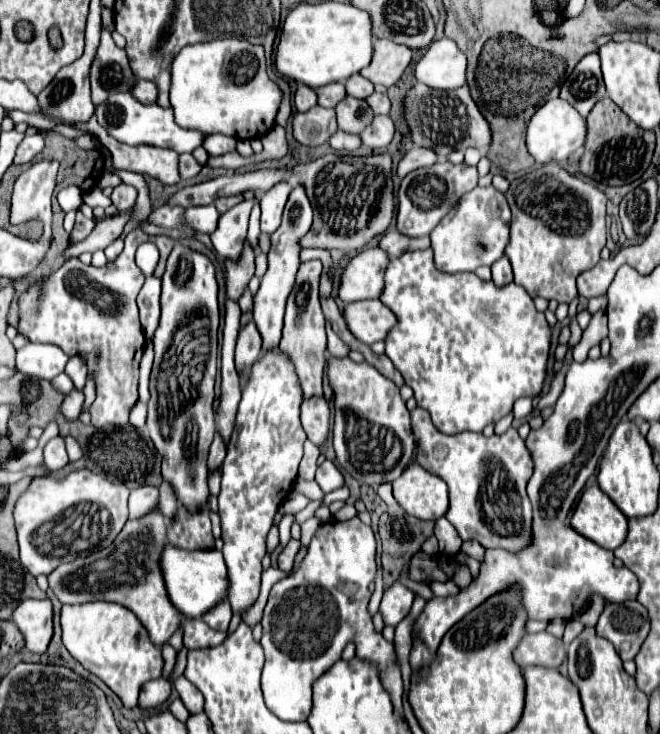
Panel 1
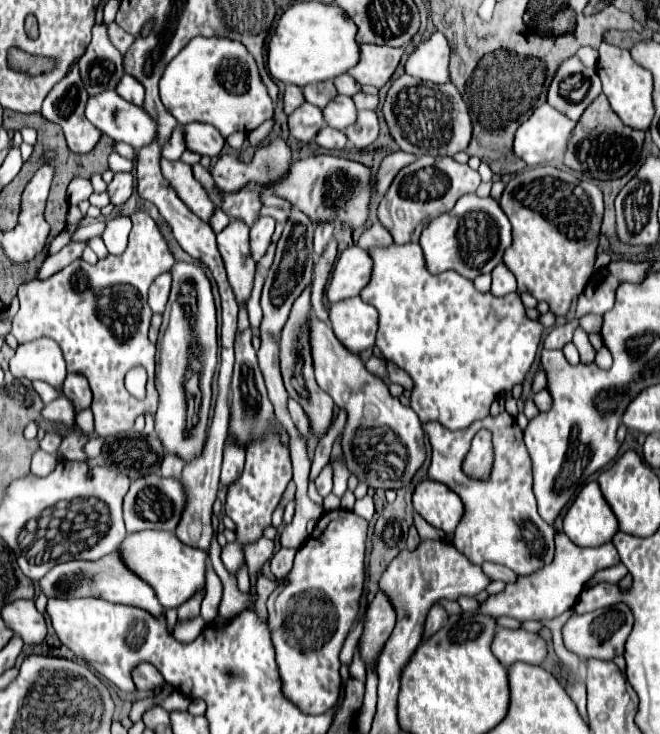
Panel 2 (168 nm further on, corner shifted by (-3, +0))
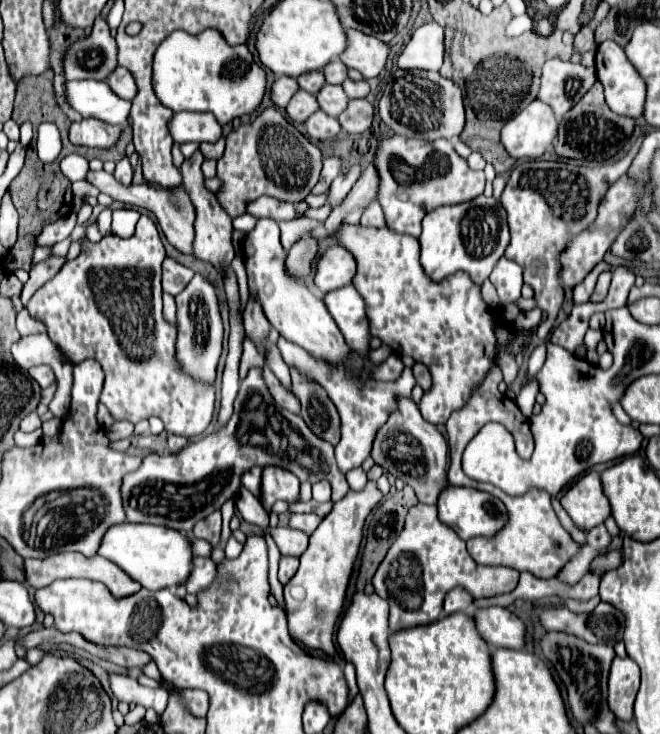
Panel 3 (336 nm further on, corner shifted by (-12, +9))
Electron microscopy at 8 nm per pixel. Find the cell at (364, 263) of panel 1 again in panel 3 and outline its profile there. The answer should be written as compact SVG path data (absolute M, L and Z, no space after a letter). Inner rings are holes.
M330 246L316 262L314 284L322 294L326 294L330 290L350 284L354 274L356 260L352 258L352 254L348 254L348 250L342 246Z

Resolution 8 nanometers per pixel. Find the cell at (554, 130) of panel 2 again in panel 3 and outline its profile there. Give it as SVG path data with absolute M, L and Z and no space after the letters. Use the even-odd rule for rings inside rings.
M534 100L504 124L500 130L500 142L516 160L540 158L544 152L552 150L556 142L556 128L558 122L550 106Z

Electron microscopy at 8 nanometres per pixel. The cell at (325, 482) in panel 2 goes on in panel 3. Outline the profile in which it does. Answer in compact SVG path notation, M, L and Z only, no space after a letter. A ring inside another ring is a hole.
M328 482L312 484L312 498L316 502L328 502L330 500L330 484Z

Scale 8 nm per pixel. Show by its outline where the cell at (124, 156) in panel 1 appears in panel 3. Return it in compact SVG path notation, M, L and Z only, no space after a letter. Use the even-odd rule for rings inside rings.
M196 150L196 154L192 154L190 158L184 160L180 172L182 172L182 178L184 178L184 186L192 198L192 204L196 206L196 240L194 240L194 256L198 260L204 260L204 262L210 262L220 274L224 274L226 266L230 266L232 258L236 256L234 254L234 246L232 246L232 218L228 218L228 214L222 210L222 206L218 204L216 196L212 196L212 192L208 192L202 184L204 176L202 176L202 166L204 162L204 156L200 150Z

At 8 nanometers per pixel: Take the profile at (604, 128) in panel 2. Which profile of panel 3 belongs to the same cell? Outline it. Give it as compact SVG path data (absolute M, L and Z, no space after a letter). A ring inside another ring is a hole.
M596 82L584 94L584 98L580 98L580 102L576 106L572 106L572 110L568 110L568 114L564 114L560 118L554 150L562 158L606 160L606 158L614 156L618 150L622 150L626 146L626 142L632 138L632 130L634 130L634 120L626 118L626 116L620 116L620 114L614 114L606 106L602 84Z

